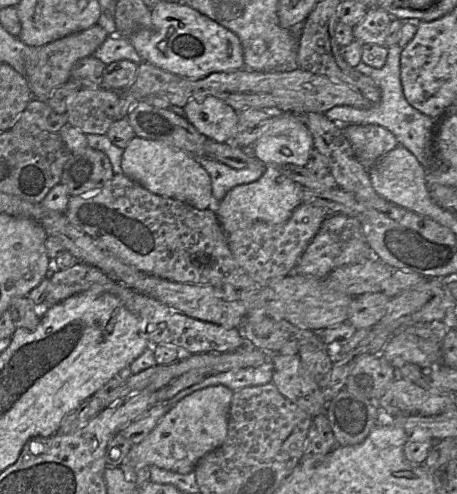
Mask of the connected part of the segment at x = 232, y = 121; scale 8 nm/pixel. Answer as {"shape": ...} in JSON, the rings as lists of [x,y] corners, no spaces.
{"shape":[[[219,98],[191,100],[184,107],[187,120],[199,133],[218,143],[231,143],[236,136],[236,111]]]}

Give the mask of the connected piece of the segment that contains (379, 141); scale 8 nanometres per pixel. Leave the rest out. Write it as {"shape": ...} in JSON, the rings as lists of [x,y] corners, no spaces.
{"shape":[[[347,124],[341,126],[356,158],[366,169],[370,169],[380,157],[399,145],[395,136],[379,125]]]}

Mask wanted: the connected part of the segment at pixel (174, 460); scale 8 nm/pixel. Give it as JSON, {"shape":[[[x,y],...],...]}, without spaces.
{"shape":[[[218,385],[186,396],[162,417],[144,440],[131,447],[119,467],[129,474],[146,465],[157,466],[178,474],[194,471],[201,458],[224,443],[232,395],[232,390]]]}

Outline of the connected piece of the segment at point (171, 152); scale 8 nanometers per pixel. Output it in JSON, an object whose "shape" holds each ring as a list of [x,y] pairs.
{"shape":[[[134,136],[124,149],[121,168],[124,175],[156,195],[179,200],[199,210],[214,208],[209,174],[192,155],[174,146]]]}

